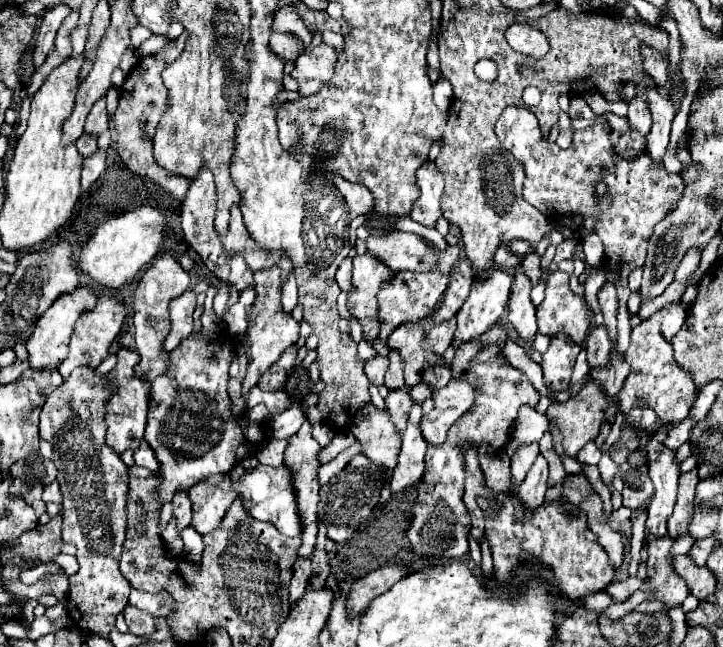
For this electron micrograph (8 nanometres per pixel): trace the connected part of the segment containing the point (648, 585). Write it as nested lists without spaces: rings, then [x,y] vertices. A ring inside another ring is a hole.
[[[650,535],[647,544],[648,579],[640,588],[641,591],[649,593],[650,601],[665,602],[663,610],[666,612],[688,597],[686,581],[682,581],[682,577],[675,573],[672,566],[672,555],[670,555],[672,545],[674,539],[670,535],[662,535],[662,537]]]

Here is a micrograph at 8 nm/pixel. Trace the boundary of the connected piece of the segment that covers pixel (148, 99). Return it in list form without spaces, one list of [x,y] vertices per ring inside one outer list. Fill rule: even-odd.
[[[184,31],[178,39],[170,41],[160,53],[142,57],[138,61],[138,65],[134,65],[134,69],[128,73],[128,77],[126,77],[122,89],[120,89],[120,103],[118,103],[118,109],[112,117],[112,123],[116,127],[116,149],[118,149],[120,159],[128,165],[128,169],[132,173],[146,175],[154,183],[162,185],[172,199],[180,199],[180,201],[184,199],[184,193],[190,187],[190,179],[184,177],[184,175],[176,175],[176,173],[170,173],[170,171],[158,167],[158,163],[154,159],[152,139],[156,135],[156,129],[158,129],[158,123],[160,123],[162,115],[168,111],[168,91],[162,83],[162,71],[168,63],[172,63],[180,57],[188,37],[190,35]]]

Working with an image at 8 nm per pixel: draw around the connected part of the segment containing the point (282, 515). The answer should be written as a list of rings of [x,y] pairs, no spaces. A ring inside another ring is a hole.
[[[286,463],[280,467],[268,467],[268,465],[258,465],[250,471],[244,473],[240,481],[236,481],[236,493],[244,497],[246,509],[254,519],[268,521],[272,523],[282,535],[288,537],[300,537],[304,527],[302,519],[298,513],[298,501],[296,501],[296,491],[294,491],[294,475]]]

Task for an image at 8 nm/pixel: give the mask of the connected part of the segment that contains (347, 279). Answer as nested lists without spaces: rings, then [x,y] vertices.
[[[346,257],[340,267],[338,267],[338,273],[336,273],[336,281],[340,285],[342,291],[352,291],[352,259]]]

